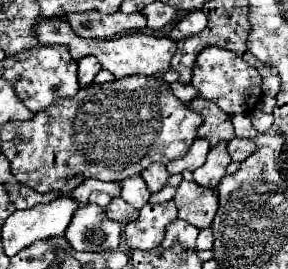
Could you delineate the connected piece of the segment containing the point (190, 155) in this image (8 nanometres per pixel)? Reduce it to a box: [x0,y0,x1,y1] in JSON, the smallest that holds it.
[167,138,211,174]

